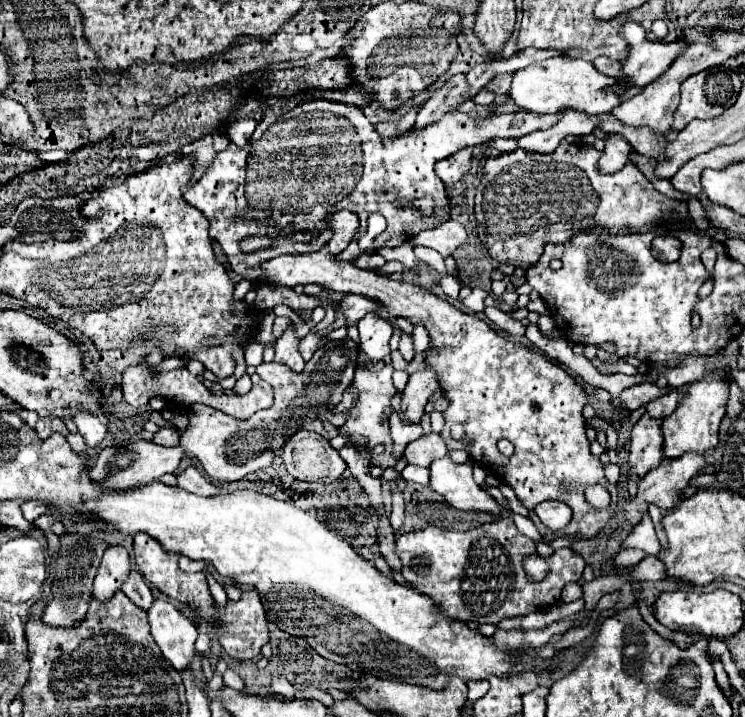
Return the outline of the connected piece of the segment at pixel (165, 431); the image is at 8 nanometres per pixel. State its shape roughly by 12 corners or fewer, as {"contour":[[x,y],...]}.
{"contour":[[160,427],[152,441],[158,445],[176,445],[178,431]]}

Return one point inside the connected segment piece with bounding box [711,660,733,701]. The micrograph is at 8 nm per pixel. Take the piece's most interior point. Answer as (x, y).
(721, 676)

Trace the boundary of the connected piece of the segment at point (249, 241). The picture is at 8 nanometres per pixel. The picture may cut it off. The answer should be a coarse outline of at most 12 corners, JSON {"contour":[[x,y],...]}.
{"contour":[[246,237],[242,251],[270,247],[266,237]]}

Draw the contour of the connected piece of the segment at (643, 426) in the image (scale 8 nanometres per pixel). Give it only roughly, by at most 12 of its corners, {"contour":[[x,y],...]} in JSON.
{"contour":[[660,419],[632,429],[628,465],[644,477],[664,453]]}

